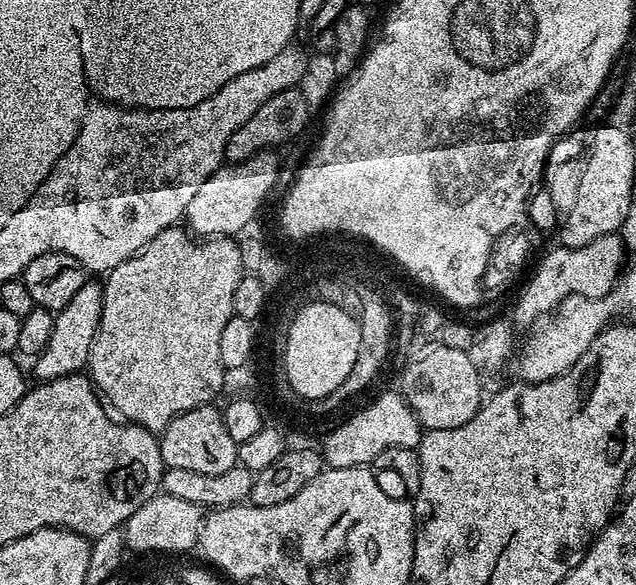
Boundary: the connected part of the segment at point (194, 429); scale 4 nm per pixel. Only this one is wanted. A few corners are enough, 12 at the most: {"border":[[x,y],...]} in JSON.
{"border":[[216,404],[200,405],[159,434],[161,461],[203,475],[238,464]]}

